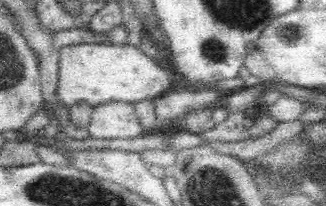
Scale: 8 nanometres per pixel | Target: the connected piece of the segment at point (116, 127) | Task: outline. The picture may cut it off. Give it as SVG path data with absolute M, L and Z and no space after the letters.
M114 100L93 105L87 126L96 139L133 138L147 132L135 120L131 104Z

